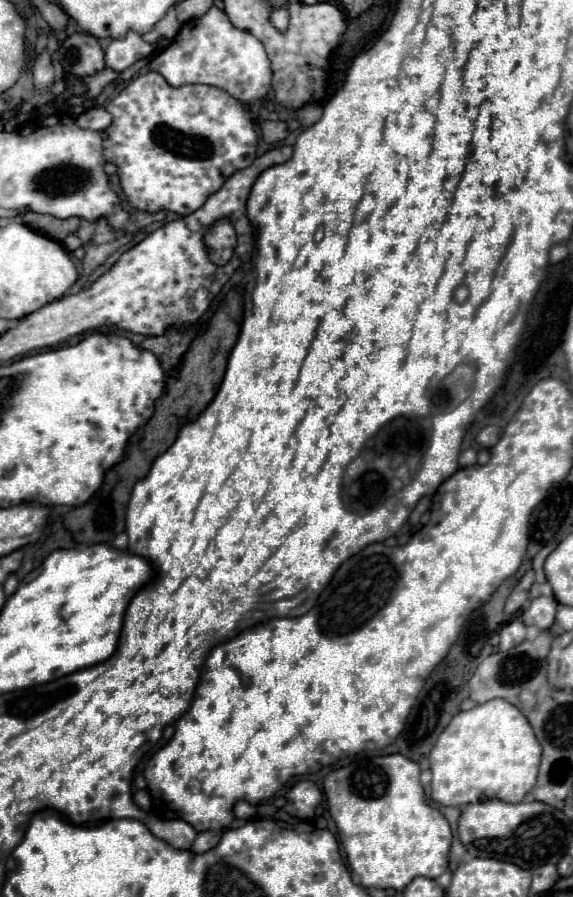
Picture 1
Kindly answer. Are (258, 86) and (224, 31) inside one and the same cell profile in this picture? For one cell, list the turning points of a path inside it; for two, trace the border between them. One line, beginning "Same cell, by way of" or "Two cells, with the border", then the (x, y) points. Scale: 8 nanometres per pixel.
Same cell, by way of (256, 80)

